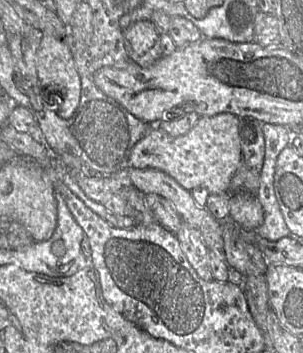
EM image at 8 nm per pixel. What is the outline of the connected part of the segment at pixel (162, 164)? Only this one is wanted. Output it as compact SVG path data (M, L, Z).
M229 112L200 116L191 130L177 137L169 135L156 125L151 125L147 133L133 146L129 155L130 167L161 170L188 191L203 187L210 194L228 193L232 176L241 161L239 118Z

